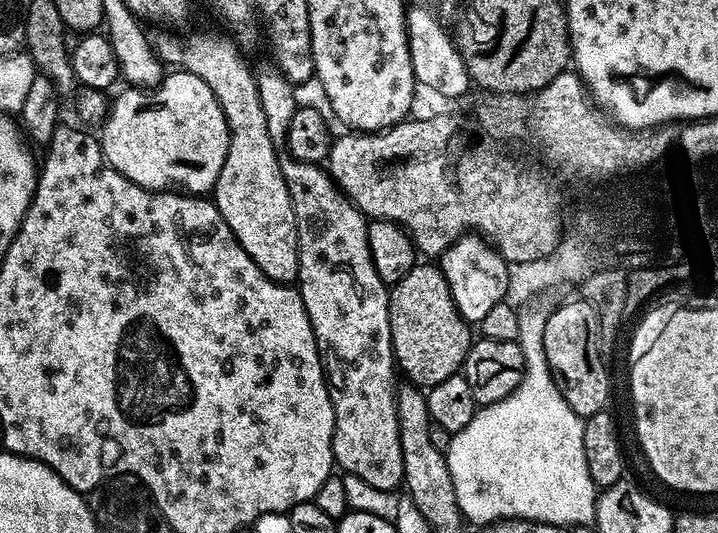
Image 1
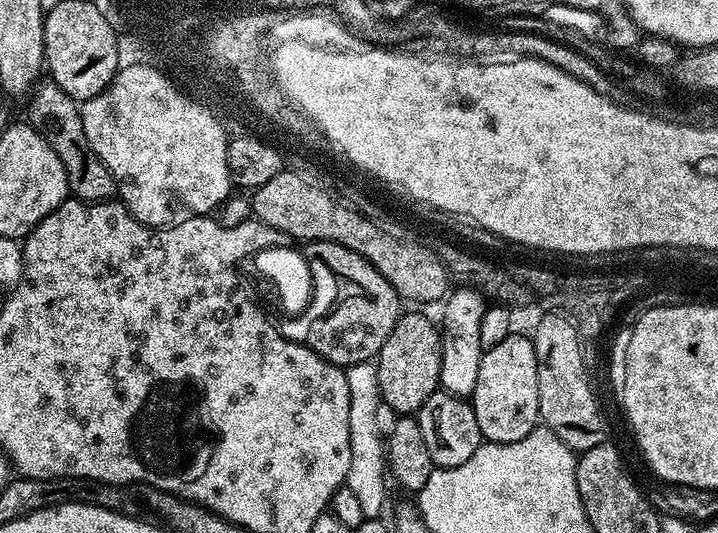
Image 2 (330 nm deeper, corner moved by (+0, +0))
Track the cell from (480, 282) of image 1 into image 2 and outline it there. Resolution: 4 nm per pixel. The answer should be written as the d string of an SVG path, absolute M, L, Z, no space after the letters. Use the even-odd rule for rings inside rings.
M475 287L460 288L449 291L443 301L444 324L442 323L442 370L440 371L440 388L452 392L455 396L471 397L478 382L478 366L482 355L479 340L486 300Z

